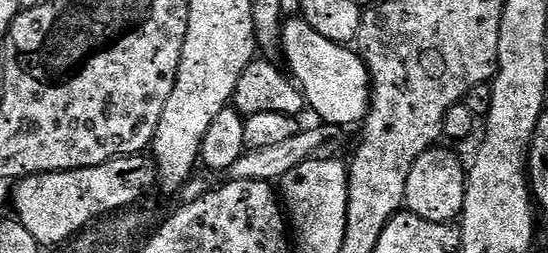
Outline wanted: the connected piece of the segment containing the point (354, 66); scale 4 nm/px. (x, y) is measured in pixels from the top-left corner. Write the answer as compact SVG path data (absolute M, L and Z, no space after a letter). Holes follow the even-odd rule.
M289 19L281 31L281 52L284 64L300 90L305 95L308 108L314 109L326 125L344 127L364 122L369 113L371 82L369 69L361 54L350 46L331 43L323 39L306 21ZM289 64L289 65L288 65Z

